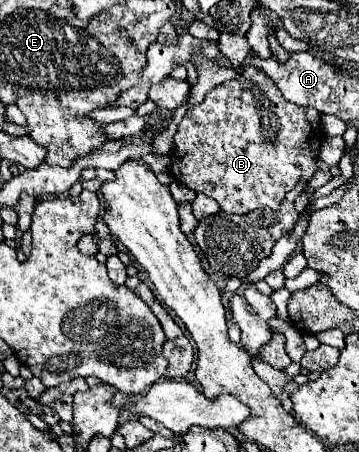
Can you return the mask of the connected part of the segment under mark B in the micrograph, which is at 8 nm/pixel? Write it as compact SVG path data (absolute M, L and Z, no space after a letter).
M245 69L237 79L211 89L203 103L195 105L189 115L177 127L175 149L171 153L169 173L181 185L213 197L225 213L249 213L259 207L279 209L285 193L295 187L301 179L311 179L317 171L315 161L319 159L319 147L323 141L321 115L313 107L297 107L281 95L277 85L257 73L257 69Z

